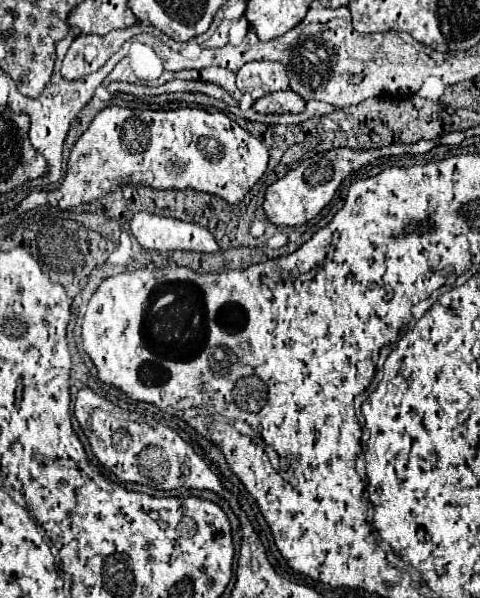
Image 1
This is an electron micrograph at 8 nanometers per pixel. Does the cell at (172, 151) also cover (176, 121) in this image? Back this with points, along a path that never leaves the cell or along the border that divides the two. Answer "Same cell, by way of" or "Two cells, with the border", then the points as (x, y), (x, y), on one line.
Same cell, by way of (179, 145)

